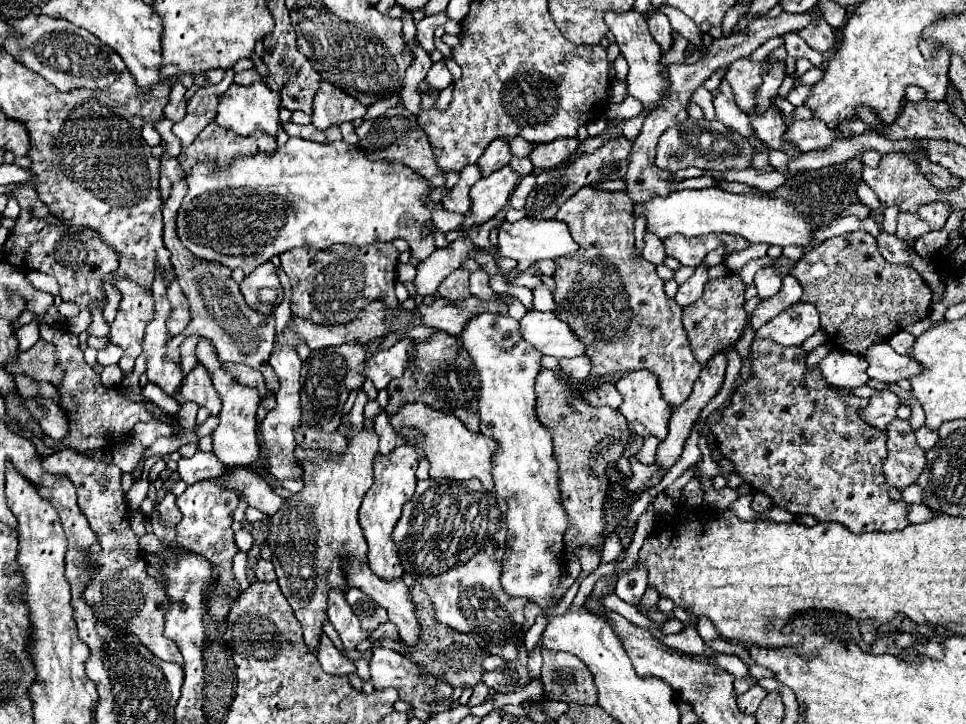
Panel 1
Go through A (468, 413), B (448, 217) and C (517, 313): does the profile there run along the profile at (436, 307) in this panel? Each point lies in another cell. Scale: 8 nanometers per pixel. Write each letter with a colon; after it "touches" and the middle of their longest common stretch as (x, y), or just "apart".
A: touches (447, 332)
B: apart
C: touches (507, 305)

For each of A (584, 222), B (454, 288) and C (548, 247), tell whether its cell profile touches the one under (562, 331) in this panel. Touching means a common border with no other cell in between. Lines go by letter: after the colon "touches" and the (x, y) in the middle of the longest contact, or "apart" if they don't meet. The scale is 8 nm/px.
A: touches (571, 330)
B: apart
C: apart

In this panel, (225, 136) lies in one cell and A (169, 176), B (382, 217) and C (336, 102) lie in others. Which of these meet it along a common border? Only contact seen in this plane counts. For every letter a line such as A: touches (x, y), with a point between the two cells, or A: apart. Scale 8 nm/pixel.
A: touches (179, 165)
B: touches (233, 162)
C: apart

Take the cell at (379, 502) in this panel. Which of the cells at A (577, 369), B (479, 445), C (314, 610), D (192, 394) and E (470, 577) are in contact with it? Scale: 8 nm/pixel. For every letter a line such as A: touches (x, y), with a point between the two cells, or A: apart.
A: apart
B: touches (415, 447)
C: touches (360, 505)
D: apart
E: touches (394, 527)

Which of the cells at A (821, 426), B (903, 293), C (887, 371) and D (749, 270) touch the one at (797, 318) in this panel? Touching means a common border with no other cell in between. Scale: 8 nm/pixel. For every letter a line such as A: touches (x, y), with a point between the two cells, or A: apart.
A: touches (777, 343)
B: touches (816, 310)
C: apart
D: apart

